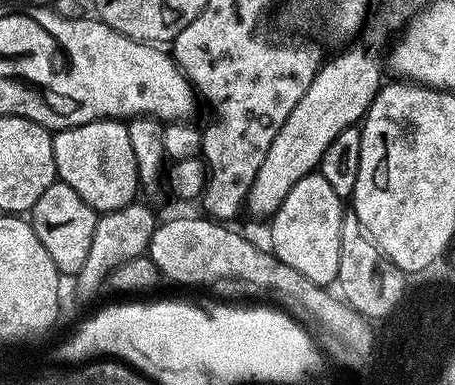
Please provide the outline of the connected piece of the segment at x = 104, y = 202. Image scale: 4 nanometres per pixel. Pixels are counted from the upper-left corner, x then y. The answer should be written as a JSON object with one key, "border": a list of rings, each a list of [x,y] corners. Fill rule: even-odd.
{"border":[[[92,120],[86,124],[80,124],[74,128],[60,129],[53,138],[53,153],[55,154],[55,166],[57,167],[56,179],[62,184],[71,186],[75,194],[93,208],[94,212],[104,214],[114,212],[123,206],[134,203],[133,196],[139,189],[137,179],[137,163],[135,152],[131,150],[131,138],[129,129],[120,120]]]}

